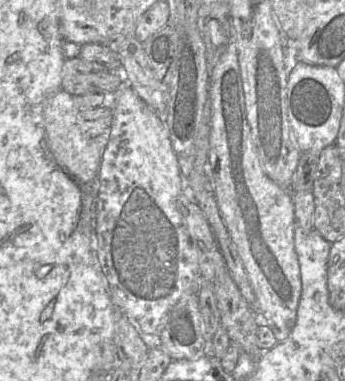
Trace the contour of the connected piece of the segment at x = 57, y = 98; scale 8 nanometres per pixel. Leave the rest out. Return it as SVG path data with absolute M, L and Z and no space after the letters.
M62 89L48 96L41 106L42 140L50 154L63 165L78 180L95 179L99 170L103 149L109 138L108 133L102 133L96 139L86 137L78 123L79 111L72 95Z

